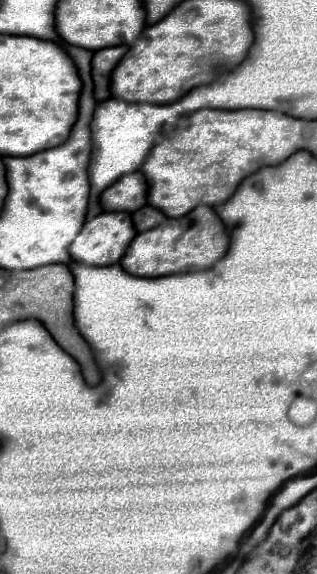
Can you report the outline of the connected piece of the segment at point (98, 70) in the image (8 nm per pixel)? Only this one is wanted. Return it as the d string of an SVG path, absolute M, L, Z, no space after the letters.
M127 46L117 48L103 48L93 54L93 82L95 82L95 98L97 102L107 100L111 96L109 92L109 72L117 66L117 60L127 52Z

